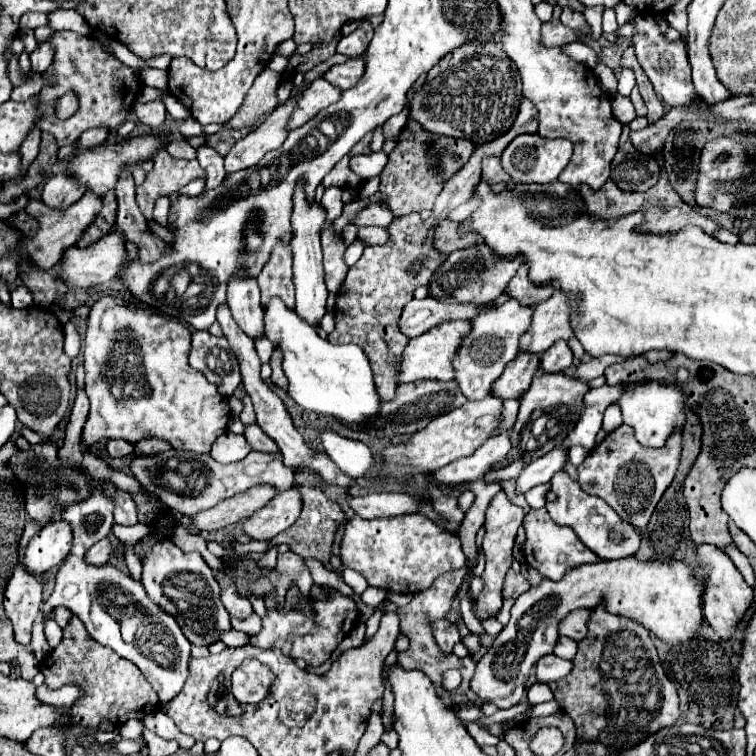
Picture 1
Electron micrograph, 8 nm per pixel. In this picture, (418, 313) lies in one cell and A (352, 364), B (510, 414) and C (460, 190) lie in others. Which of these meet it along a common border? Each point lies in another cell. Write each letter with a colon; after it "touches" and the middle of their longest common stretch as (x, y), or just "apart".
A: apart
B: apart
C: touches (398, 320)

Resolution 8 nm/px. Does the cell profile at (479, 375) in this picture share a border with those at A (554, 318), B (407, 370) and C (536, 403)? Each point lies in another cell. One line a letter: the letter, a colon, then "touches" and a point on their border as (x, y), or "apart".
A: touches (526, 330)
B: touches (458, 348)
C: apart

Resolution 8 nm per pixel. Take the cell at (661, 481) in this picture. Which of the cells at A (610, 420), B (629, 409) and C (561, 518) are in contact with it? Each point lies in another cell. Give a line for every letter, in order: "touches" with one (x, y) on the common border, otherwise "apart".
A: touches (614, 429)
B: touches (645, 445)
C: touches (607, 504)

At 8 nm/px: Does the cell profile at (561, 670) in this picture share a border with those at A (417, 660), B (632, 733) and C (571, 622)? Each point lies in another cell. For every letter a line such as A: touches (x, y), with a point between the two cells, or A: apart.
A: apart
B: touches (564, 676)
C: apart

